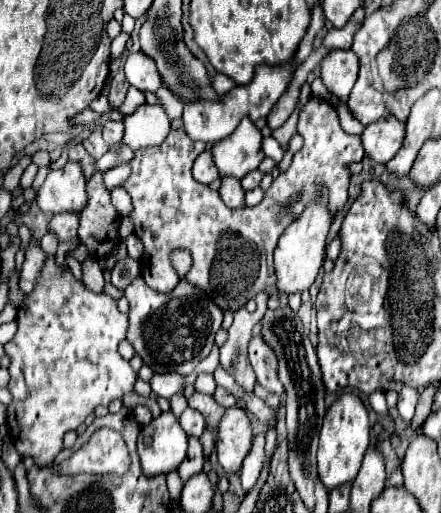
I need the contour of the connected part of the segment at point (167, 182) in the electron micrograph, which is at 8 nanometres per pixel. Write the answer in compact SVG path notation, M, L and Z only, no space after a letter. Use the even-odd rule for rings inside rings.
M322 98L308 100L300 112L298 134L304 138L304 146L294 154L290 170L274 178L258 206L246 206L240 210L226 208L218 192L192 178L192 162L204 152L204 144L190 140L182 128L172 130L160 146L134 152L134 158L130 160L132 174L120 186L132 198L130 218L136 236L144 244L144 282L156 292L172 292L180 280L168 262L168 254L174 248L186 248L194 260L192 270L188 272L188 284L198 290L212 290L210 298L222 308L222 312L240 310L240 306L246 306L246 302L258 292L276 284L272 254L280 234L292 222L286 218L298 216L322 184L330 190L328 208L336 214L346 202L350 182L348 166L360 162L364 156L362 140L340 128L336 110Z

